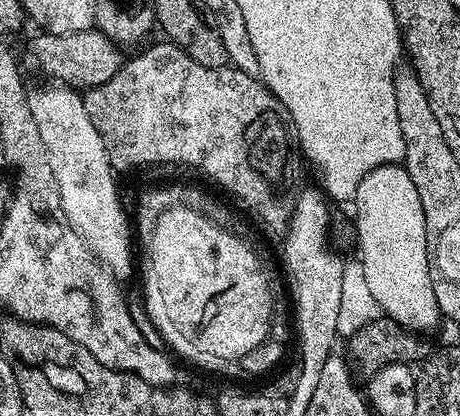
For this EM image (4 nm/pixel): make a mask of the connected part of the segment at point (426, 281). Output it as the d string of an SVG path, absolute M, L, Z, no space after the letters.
M389 163L386 167L377 167L363 181L357 190L357 235L361 238L359 260L367 277L368 288L378 302L380 310L388 318L394 319L408 331L422 333L429 331L443 316L437 307L432 275L429 272L427 253L427 228L424 225L423 207L420 205L418 190L405 171L404 166Z

